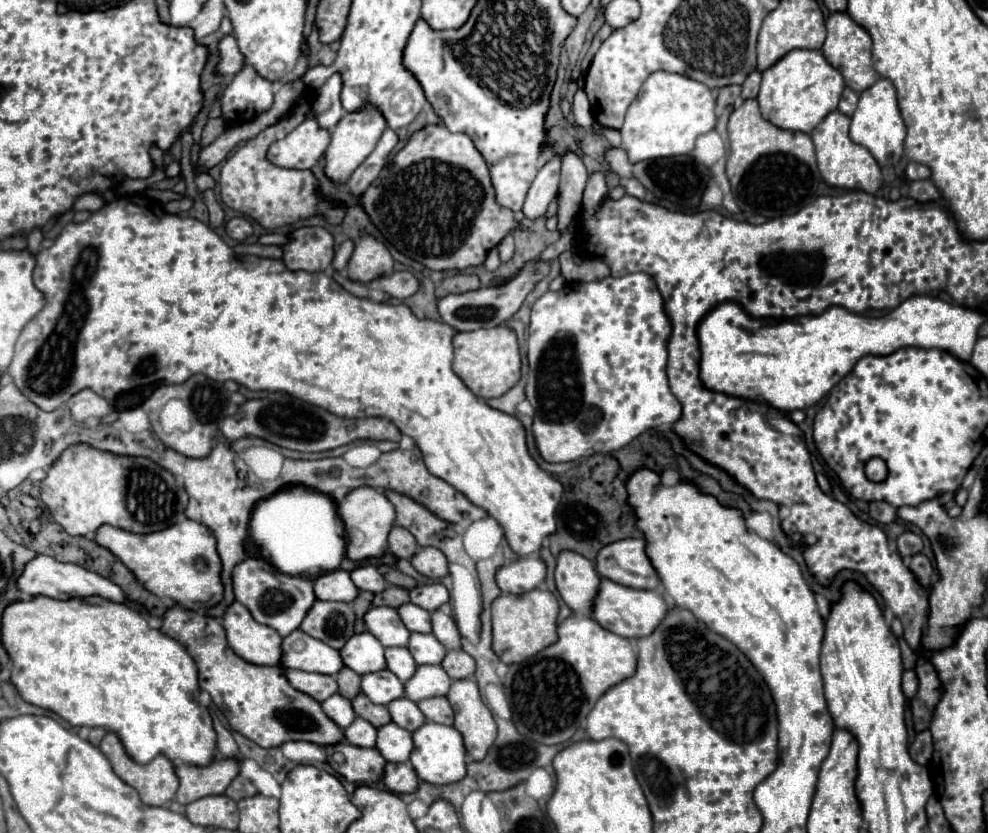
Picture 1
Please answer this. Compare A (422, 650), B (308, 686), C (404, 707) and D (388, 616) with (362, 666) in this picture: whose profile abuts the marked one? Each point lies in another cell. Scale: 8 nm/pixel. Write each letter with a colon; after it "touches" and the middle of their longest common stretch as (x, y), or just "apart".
A: apart
B: apart
C: apart
D: touches (376, 638)

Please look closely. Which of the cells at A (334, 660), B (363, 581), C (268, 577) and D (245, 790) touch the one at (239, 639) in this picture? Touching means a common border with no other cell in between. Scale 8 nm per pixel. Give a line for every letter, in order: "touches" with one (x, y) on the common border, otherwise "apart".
A: touches (280, 651)
B: apart
C: touches (257, 620)
D: apart

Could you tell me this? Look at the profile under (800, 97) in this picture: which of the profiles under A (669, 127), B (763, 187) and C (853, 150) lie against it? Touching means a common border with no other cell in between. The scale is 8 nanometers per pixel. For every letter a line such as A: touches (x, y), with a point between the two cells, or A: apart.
A: apart
B: touches (775, 124)
C: touches (823, 119)

